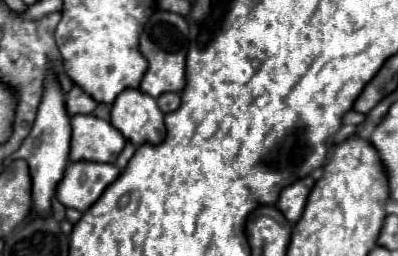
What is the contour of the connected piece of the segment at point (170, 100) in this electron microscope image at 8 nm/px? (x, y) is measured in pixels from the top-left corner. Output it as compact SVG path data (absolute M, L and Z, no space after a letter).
M166 92L166 94L158 96L158 98L156 98L156 102L158 102L160 110L162 110L164 114L168 114L168 112L174 112L174 110L180 106L180 94Z

